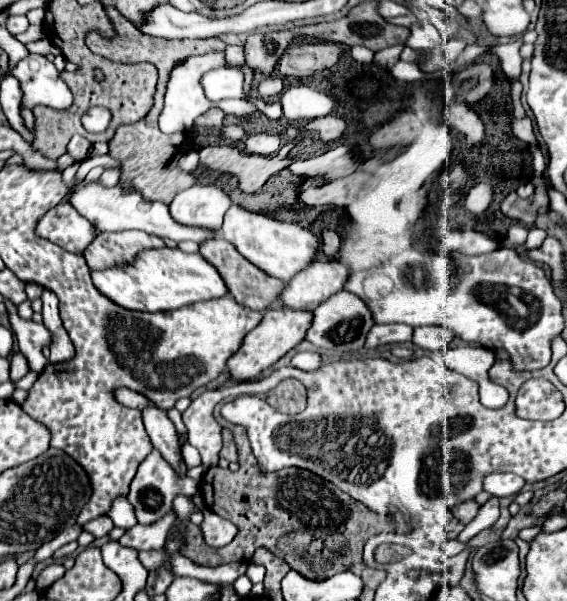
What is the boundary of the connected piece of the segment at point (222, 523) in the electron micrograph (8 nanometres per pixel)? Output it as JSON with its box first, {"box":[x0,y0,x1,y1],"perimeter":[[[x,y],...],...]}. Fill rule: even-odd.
{"box":[200,507,238,547],"perimeter":[[[204,507],[202,513],[204,513],[204,521],[200,523],[200,531],[202,531],[204,541],[210,547],[224,547],[224,545],[228,545],[234,539],[234,535],[238,533],[236,525],[230,523],[228,519],[216,515],[208,507]]]}

